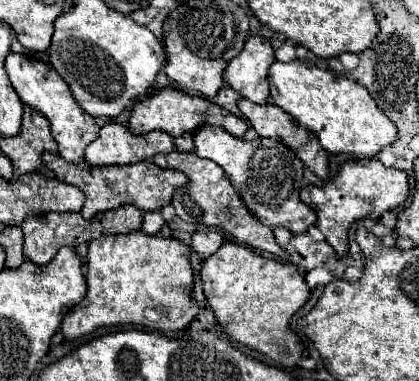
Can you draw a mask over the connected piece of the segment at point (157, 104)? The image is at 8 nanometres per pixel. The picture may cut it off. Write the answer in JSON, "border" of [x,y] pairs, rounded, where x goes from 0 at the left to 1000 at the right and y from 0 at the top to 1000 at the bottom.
{"border":[[[406,228],[372,239],[363,255],[344,260],[344,265],[329,265],[320,276],[310,318],[305,318],[305,339],[320,354],[344,354],[344,349],[358,349],[358,344],[396,344],[406,360],[430,360],[439,349],[463,349],[482,328],[525,328],[558,360],[578,360],[592,339],[582,312],[554,302],[535,281],[511,276],[496,260],[458,255],[458,249],[444,249],[444,244],[406,234]]]}

